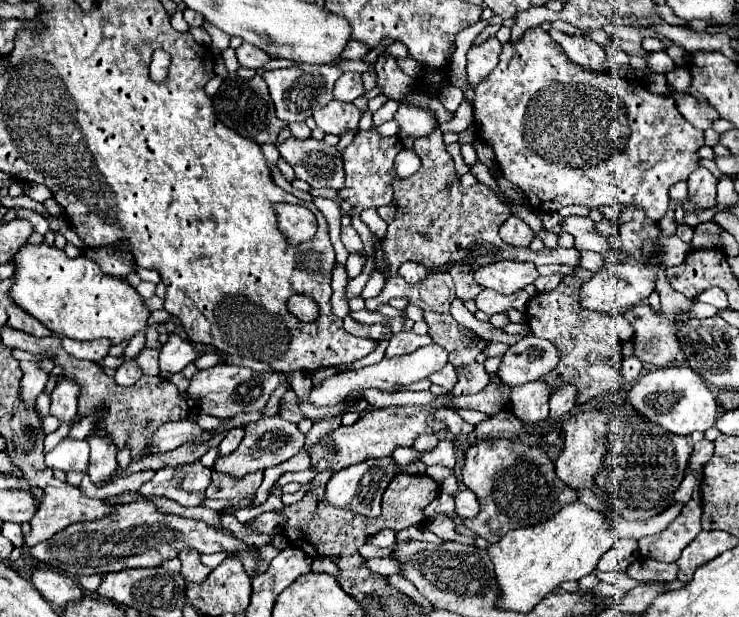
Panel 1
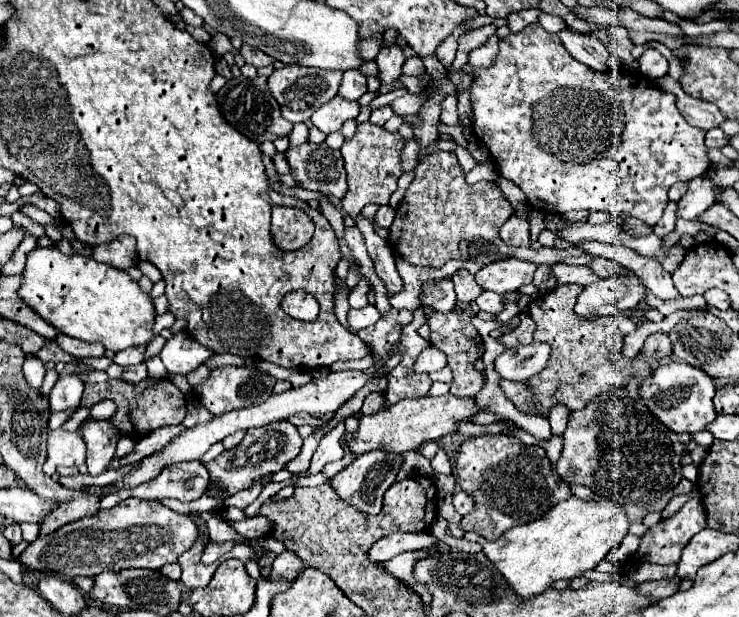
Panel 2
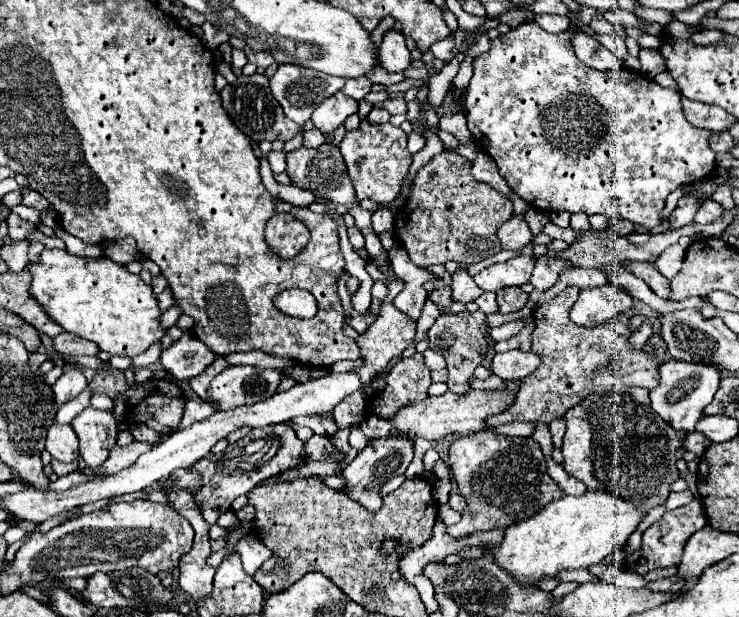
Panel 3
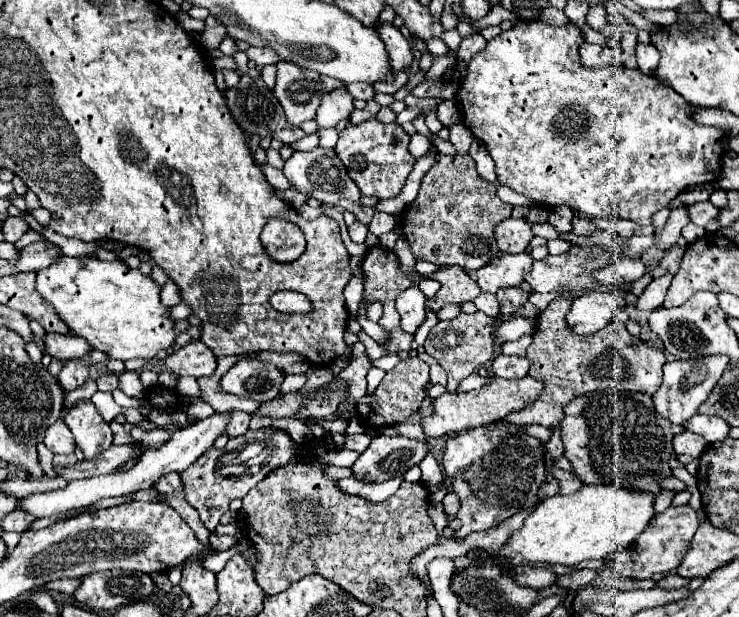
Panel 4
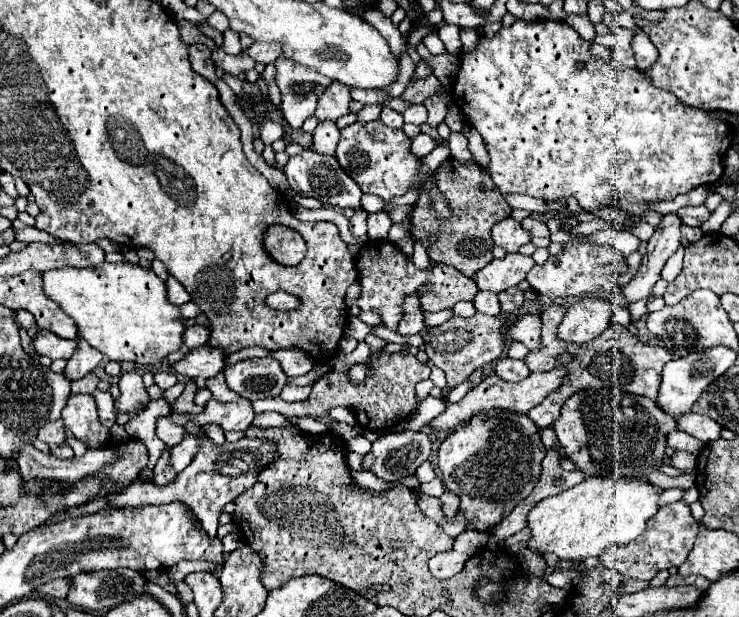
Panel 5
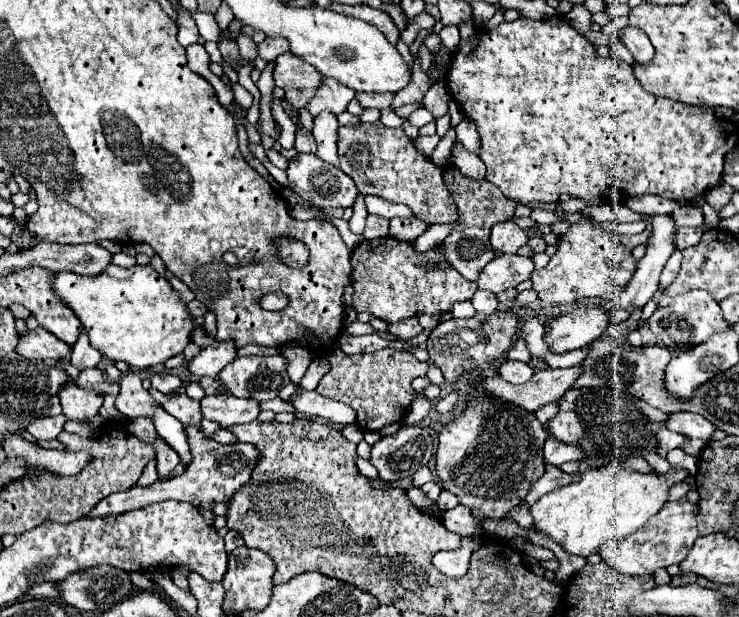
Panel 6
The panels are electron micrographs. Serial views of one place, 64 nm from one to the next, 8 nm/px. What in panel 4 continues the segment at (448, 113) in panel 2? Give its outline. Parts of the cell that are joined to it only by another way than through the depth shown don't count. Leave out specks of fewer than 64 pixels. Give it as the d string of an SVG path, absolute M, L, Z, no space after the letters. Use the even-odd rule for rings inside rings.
M458 120L458 122L452 124L452 126L448 126L448 130L450 130L450 142L454 144L454 148L456 148L460 154L468 154L468 148L470 148L470 144L472 144L472 140L474 140L472 132L462 124L462 120Z

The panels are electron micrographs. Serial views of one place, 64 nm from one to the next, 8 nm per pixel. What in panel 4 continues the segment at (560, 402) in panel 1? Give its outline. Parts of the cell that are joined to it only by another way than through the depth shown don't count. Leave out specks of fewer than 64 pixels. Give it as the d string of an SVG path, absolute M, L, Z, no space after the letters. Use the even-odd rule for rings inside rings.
M552 426L552 436L548 440L548 452L552 454L554 460L560 458L562 454L562 438L560 438L560 426Z

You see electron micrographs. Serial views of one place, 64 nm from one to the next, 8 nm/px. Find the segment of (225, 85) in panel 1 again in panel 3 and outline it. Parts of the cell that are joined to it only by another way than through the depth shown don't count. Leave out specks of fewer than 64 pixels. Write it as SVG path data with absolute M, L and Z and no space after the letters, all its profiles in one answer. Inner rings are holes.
M254 74L254 76L238 76L234 84L226 84L220 90L222 106L228 112L230 120L252 140L252 142L262 142L264 140L290 140L300 132L300 126L288 120L282 112L282 106L272 100L272 92L268 86L268 78L264 74Z

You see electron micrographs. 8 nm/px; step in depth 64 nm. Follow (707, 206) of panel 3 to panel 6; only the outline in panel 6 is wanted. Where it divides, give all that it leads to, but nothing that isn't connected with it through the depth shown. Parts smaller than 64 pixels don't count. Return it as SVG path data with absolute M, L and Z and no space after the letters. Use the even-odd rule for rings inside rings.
M682 206L672 212L672 218L676 220L676 226L702 226L704 214L698 206Z

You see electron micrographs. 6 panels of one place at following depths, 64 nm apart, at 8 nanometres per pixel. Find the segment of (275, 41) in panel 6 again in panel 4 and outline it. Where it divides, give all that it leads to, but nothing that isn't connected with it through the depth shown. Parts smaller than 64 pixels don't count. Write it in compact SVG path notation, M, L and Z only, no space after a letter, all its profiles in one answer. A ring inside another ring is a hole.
M248 48L246 54L248 54L248 58L250 58L252 62L256 62L258 66L276 64L276 62L280 60L280 58L276 56L276 52L272 52L272 50L268 50L268 48Z

